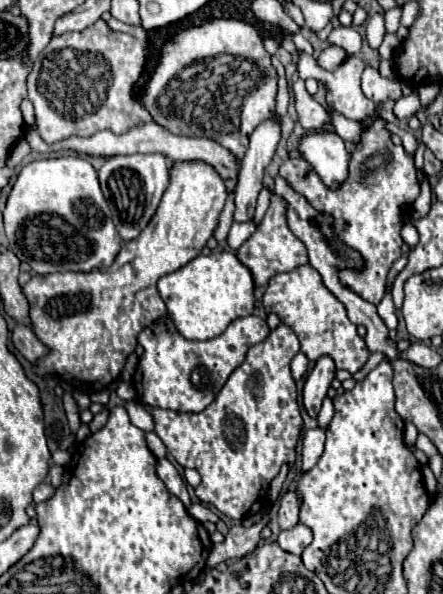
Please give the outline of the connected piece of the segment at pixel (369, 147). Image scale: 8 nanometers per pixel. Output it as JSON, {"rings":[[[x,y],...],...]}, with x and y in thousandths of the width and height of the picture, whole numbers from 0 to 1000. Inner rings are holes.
{"rings":[[[844,205],[826,215],[790,259],[790,290],[786,300],[758,316],[736,316],[713,286],[686,269],[646,269],[632,279],[632,296],[682,327],[695,343],[727,360],[749,364],[754,394],[790,418],[813,424],[822,438],[822,465],[849,465],[849,492],[867,492],[871,465],[889,438],[903,434],[907,414],[907,377],[916,374],[921,354],[948,327],[948,310],[939,300],[935,269],[912,256],[907,246],[889,246],[880,222],[867,205]]]}

